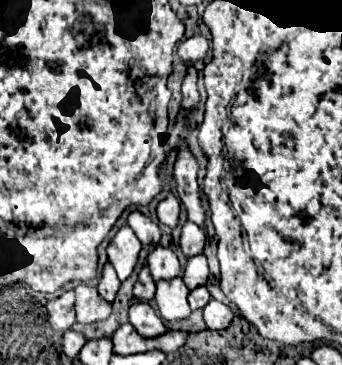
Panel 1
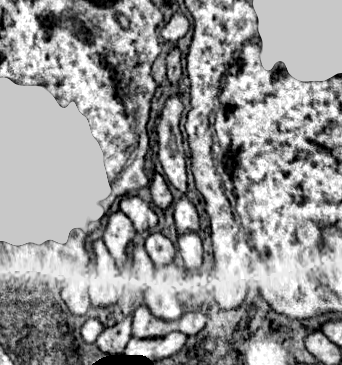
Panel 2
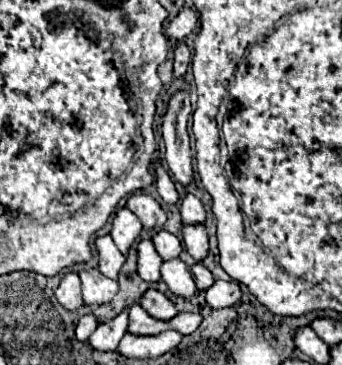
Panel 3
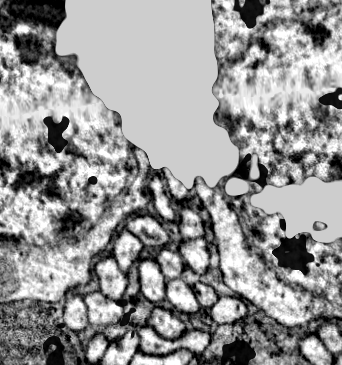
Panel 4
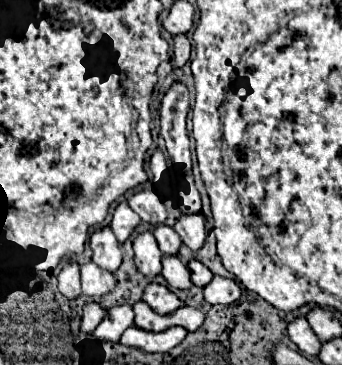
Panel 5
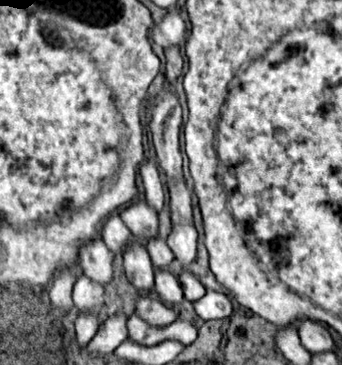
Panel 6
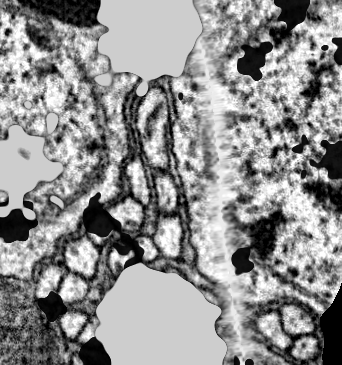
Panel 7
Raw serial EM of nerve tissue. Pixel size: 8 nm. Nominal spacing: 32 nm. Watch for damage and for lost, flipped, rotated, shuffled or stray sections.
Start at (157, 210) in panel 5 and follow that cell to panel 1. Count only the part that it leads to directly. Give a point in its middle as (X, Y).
(149, 233)

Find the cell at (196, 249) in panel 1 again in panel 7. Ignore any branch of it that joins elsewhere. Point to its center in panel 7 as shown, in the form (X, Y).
(167, 194)

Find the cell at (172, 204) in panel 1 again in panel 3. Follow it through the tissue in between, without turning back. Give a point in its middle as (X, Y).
(169, 195)

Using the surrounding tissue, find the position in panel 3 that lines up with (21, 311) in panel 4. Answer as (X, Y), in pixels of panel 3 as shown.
(16, 280)

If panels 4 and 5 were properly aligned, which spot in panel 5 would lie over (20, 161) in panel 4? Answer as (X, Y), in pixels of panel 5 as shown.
(24, 131)

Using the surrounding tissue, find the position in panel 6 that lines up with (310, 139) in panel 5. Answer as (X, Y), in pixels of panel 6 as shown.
(302, 155)

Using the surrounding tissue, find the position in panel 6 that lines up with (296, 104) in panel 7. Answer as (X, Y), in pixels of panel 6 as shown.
(311, 119)

